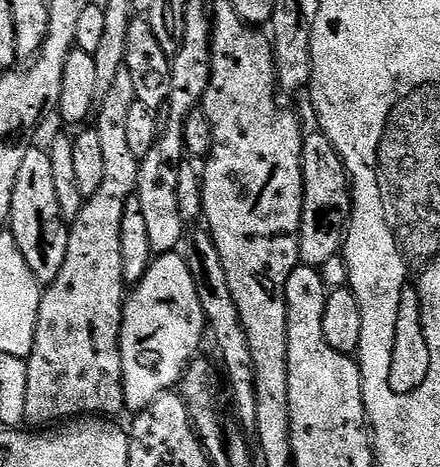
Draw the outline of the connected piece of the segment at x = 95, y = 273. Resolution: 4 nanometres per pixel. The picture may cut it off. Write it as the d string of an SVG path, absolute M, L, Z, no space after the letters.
M122 68L119 75L115 75L115 83L111 83L111 91L100 98L99 108L95 113L95 128L101 141L103 150L103 183L99 185L99 191L88 194L87 200L82 204L79 215L69 225L69 238L67 239L67 259L63 259L63 267L59 271L59 279L55 279L41 294L39 303L39 315L37 316L37 326L35 327L35 343L33 353L27 359L27 403L25 421L33 424L33 427L49 427L60 417L64 419L84 419L91 416L98 416L102 419L113 419L126 412L125 396L123 395L123 359L121 358L121 311L125 308L125 298L127 296L127 284L123 273L123 258L120 255L120 227L122 226L123 211L127 206L127 201L135 196L137 191L137 176L139 175L139 159L131 151L131 142L127 139L127 114L136 103L135 86L131 79L131 71Z

